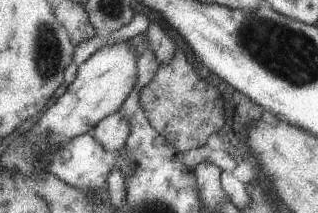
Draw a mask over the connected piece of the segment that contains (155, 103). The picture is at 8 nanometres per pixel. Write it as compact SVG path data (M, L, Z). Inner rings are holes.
M175 49L167 63L159 64L151 82L138 91L138 103L149 124L179 153L201 149L209 135L217 132L223 123L223 101L217 101L217 89L193 71L181 49Z

